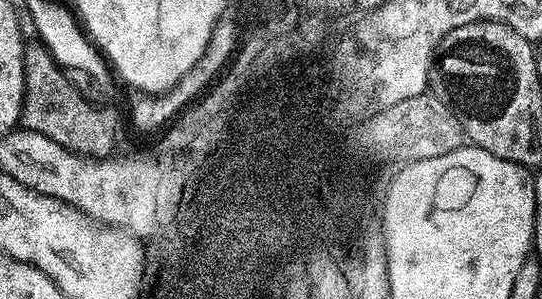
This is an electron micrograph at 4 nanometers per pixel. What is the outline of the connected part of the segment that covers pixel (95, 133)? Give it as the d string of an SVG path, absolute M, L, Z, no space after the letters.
M29 41L24 47L24 103L20 109L19 125L48 136L62 148L79 154L81 150L93 153L107 150L112 138L113 122L121 115L116 110L103 110L80 95L80 90L67 78L59 62L48 51L44 42Z

